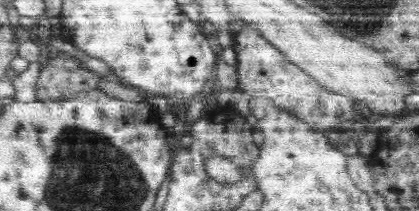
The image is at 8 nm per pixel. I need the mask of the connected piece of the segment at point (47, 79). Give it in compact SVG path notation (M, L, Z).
M52 56L43 65L36 83L36 94L38 101L69 100L75 98L81 92L91 92L98 89L98 83L106 77L89 71L80 61L69 58L64 60Z

